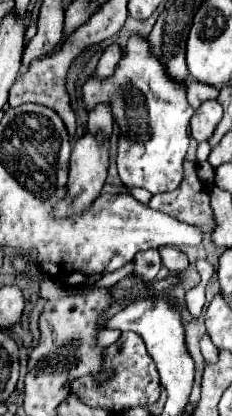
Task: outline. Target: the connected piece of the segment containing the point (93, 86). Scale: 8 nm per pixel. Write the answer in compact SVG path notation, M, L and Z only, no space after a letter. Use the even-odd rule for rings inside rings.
M133 33L113 75L101 79L97 73L91 73L81 93L87 111L93 111L97 103L111 107L121 135L117 143L117 171L123 185L143 187L149 193L173 191L181 185L183 161L189 149L187 129L195 109L187 103L185 81L169 79L165 65L151 53L145 35Z

